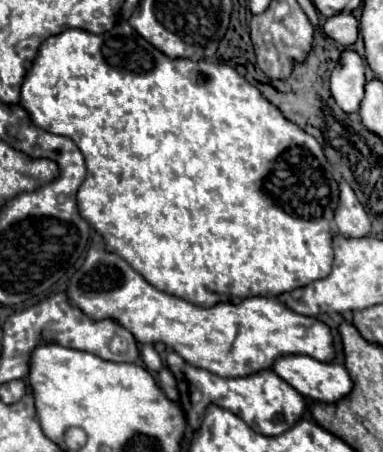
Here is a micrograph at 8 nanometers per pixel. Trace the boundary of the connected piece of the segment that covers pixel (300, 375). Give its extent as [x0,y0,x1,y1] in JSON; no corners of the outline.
[272,356,354,404]

